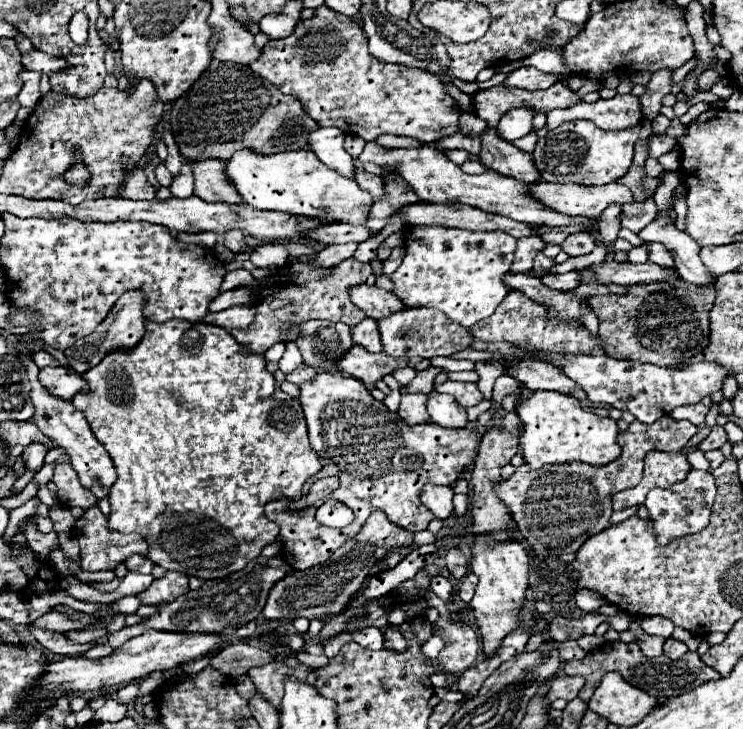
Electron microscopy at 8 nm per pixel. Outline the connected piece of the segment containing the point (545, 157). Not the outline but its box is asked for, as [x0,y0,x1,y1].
[533,120,651,186]

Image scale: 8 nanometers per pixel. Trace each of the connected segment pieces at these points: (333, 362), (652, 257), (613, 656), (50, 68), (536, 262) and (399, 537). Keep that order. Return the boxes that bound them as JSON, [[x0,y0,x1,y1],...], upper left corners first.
[[295,320,355,372],[641,242,673,266],[563,642,721,702],[23,50,67,74],[533,252,555,272],[263,510,413,620]]

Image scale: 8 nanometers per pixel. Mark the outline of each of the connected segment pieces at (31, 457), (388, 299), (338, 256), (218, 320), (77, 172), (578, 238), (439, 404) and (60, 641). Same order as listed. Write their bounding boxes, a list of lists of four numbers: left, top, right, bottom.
[[23,444,47,470],[349,284,405,320],[315,244,357,266],[205,306,253,330],[63,162,91,186],[561,230,597,256],[427,390,467,428],[29,626,91,656]]

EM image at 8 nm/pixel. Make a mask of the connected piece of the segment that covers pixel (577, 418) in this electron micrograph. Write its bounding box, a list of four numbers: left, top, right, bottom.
[515,392,619,468]

